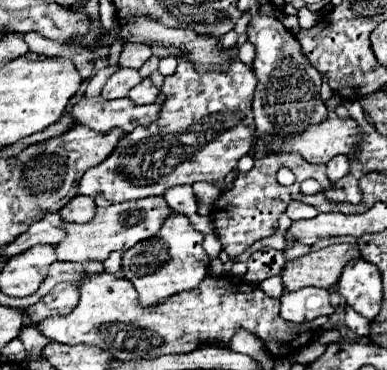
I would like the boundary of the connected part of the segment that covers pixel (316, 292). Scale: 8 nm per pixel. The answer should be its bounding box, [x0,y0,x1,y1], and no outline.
[280,287,334,325]

